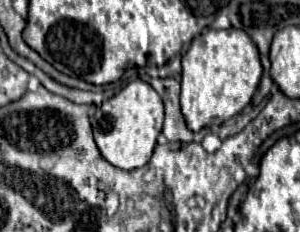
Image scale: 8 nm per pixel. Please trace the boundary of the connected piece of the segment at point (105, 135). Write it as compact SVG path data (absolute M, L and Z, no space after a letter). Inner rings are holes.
M132 81L128 83L120 93L116 93L112 99L108 99L102 105L102 119L96 121L94 127L94 141L102 153L102 157L112 163L118 169L132 171L144 167L152 151L156 147L156 139L162 131L164 121L164 105L160 95L144 81Z

